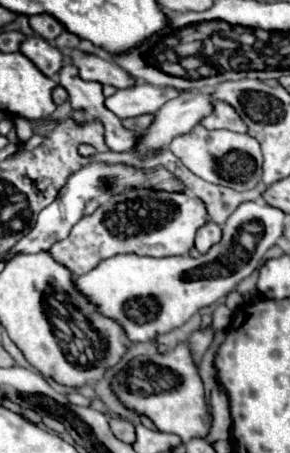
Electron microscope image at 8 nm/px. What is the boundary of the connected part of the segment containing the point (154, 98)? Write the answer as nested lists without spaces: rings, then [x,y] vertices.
[[[134,85],[128,89],[118,89],[112,97],[106,97],[104,105],[116,117],[138,117],[144,113],[156,113],[166,101],[174,99],[178,91],[174,87],[154,87],[154,85]]]

